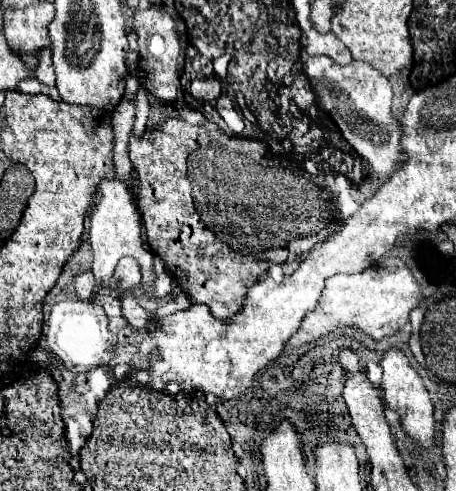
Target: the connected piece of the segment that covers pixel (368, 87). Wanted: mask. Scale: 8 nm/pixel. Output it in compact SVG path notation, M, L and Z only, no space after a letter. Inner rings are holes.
M314 57L314 95L318 105L328 111L354 151L366 157L376 173L390 177L404 157L400 151L402 127L390 111L392 87L388 79L362 61L336 65L330 57Z

